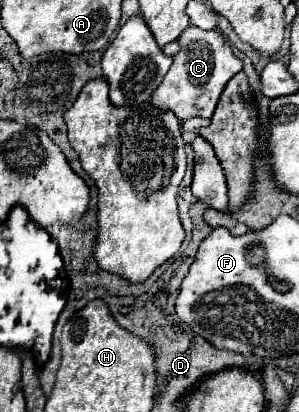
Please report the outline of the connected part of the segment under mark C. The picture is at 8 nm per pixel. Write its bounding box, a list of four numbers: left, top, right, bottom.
[152,26,242,122]

